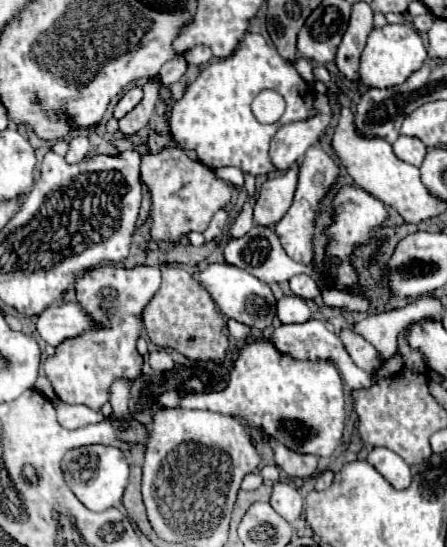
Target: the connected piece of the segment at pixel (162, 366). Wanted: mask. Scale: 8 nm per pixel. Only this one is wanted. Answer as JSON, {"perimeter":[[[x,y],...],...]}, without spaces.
{"perimeter":[[[157,350],[157,352],[151,352],[149,354],[149,364],[155,372],[167,372],[173,368],[173,360],[171,356],[165,352],[165,350]]]}

